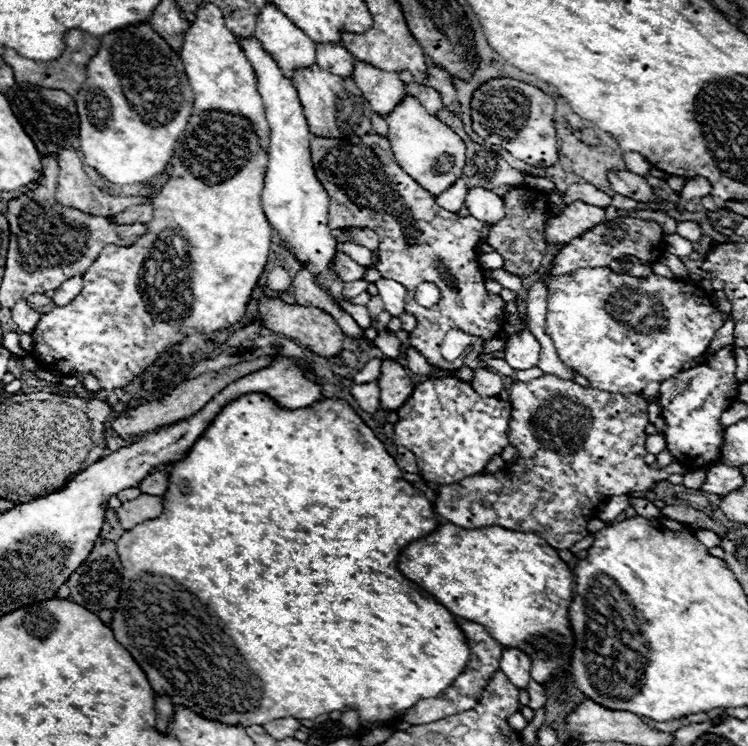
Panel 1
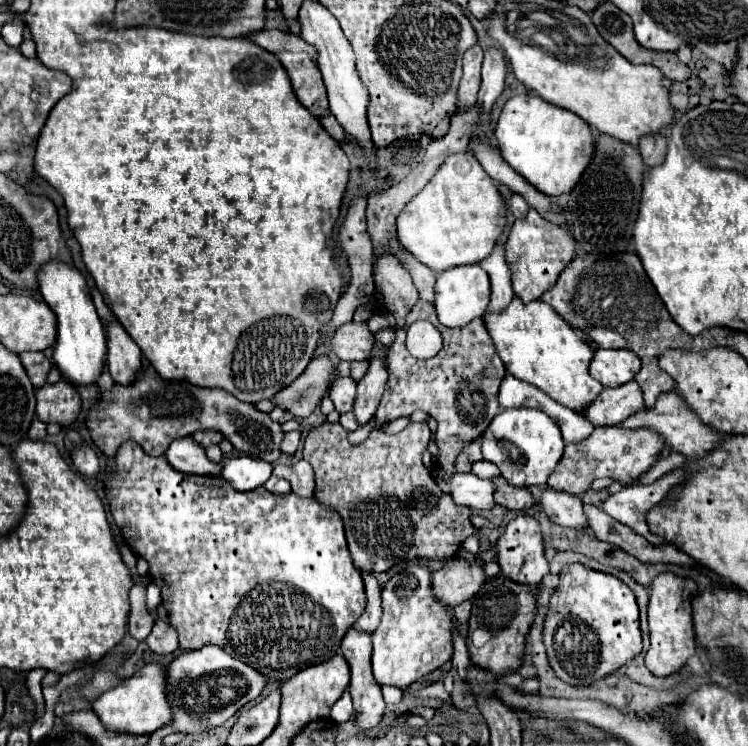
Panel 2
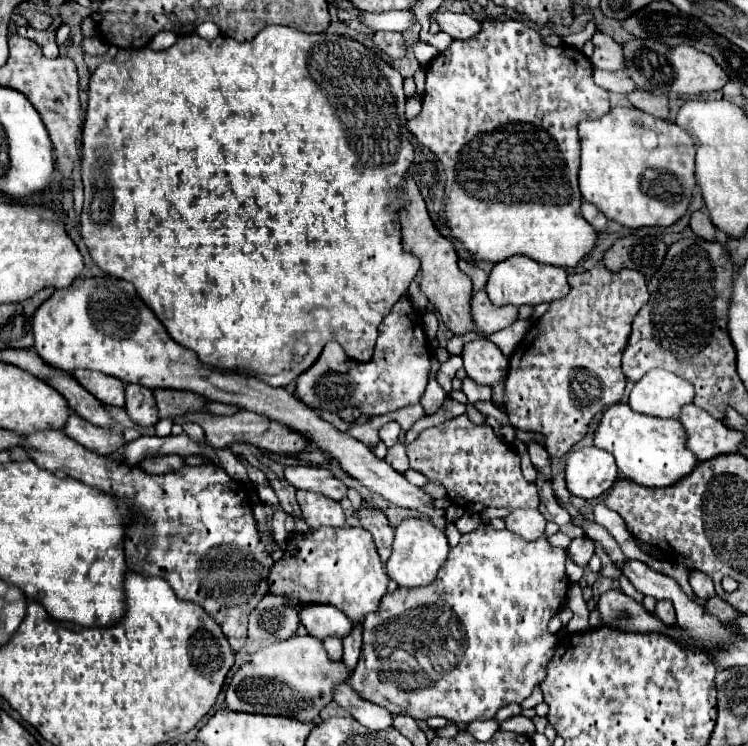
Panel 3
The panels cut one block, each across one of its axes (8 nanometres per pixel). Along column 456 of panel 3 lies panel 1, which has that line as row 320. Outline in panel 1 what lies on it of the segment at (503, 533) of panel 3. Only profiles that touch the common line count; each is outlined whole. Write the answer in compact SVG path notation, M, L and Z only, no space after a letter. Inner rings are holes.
M578 268L550 280L546 300L546 334L552 338L560 360L576 374L590 380L598 390L612 394L638 394L650 382L664 382L676 376L686 362L702 356L724 316L694 284L668 280L662 276L634 278L616 274L610 268Z

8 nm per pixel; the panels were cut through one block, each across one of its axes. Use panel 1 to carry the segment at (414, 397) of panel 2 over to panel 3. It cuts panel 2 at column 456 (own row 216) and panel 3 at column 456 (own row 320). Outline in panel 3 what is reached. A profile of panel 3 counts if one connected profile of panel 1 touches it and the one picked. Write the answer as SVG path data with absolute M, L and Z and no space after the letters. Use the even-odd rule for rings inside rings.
M466 414L456 416L442 426L426 428L420 436L406 444L410 468L424 474L428 480L440 480L452 502L480 514L484 508L538 508L538 490L528 484L520 470L520 456L502 442L486 424L476 426Z

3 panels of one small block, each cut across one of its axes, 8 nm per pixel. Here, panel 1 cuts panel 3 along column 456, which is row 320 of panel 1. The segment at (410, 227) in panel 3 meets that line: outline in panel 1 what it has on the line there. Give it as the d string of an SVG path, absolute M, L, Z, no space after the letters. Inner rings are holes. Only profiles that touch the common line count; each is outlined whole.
M262 298L260 306L258 306L256 322L264 322L268 330L284 334L284 336L292 338L300 346L308 346L308 350L312 350L318 356L332 358L332 356L338 356L342 352L344 336L342 336L338 324L334 322L334 318L330 318L322 310L302 308L302 306L296 306L296 304L290 306L290 304L282 302L282 300L278 300L278 298Z

